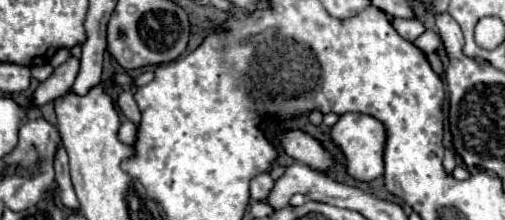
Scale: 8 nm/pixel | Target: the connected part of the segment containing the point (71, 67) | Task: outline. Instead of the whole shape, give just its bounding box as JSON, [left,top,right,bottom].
[34,45,82,107]

